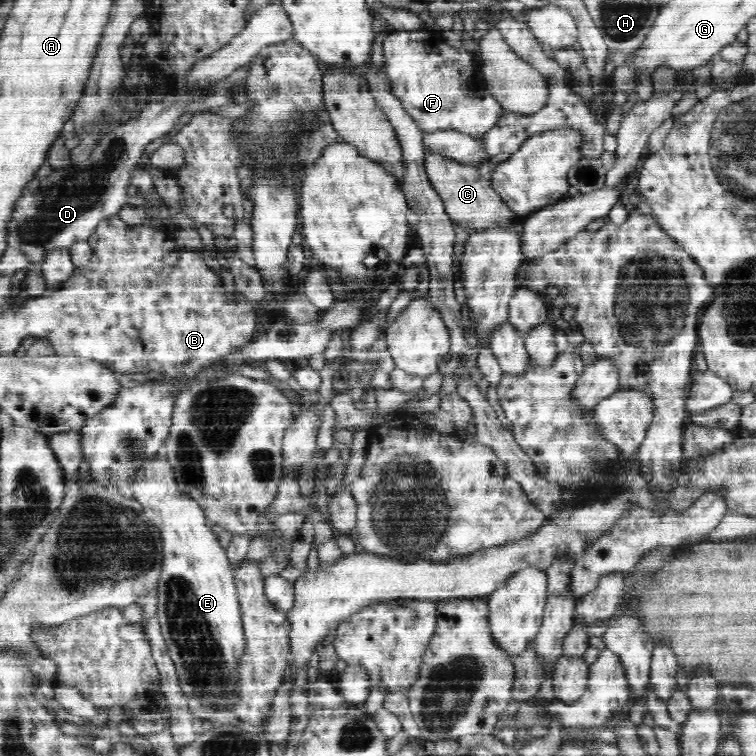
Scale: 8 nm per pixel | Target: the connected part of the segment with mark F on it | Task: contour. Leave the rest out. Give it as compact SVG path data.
M424 27L420 30L394 30L382 42L389 89L408 116L421 131L432 132L440 128L452 128L464 132L475 139L481 139L491 128L494 128L505 109L500 102L490 94L487 89L486 79L482 75L480 60L470 54L464 46L454 48L440 39L440 31Z

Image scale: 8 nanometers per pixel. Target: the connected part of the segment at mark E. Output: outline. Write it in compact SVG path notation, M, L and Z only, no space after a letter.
M163 455L152 459L151 463L146 463L138 471L136 480L128 492L141 504L145 516L160 531L163 563L154 591L157 597L155 618L172 657L180 682L180 692L186 696L184 700L198 702L200 706L214 712L226 712L234 706L240 688L243 688L238 684L238 680L243 680L243 656L248 652L247 632L236 585L236 570L231 567L229 556L216 534L210 529L200 505L187 494L180 492L180 487L174 480L173 470Z

